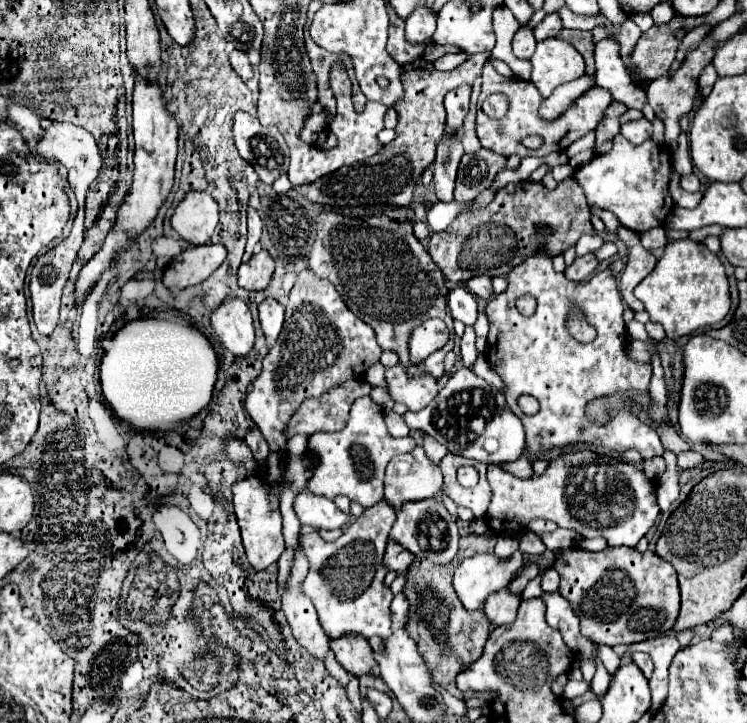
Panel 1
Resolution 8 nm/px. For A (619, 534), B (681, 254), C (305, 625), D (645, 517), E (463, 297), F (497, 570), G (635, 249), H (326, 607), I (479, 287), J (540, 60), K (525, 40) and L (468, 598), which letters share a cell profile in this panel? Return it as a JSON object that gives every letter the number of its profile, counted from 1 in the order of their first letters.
{"A":1,"B":2,"C":3,"D":1,"E":4,"F":5,"G":6,"H":7,"I":8,"J":9,"K":10,"L":5}

